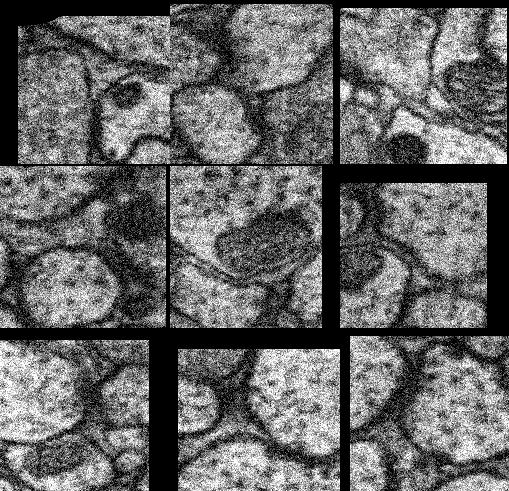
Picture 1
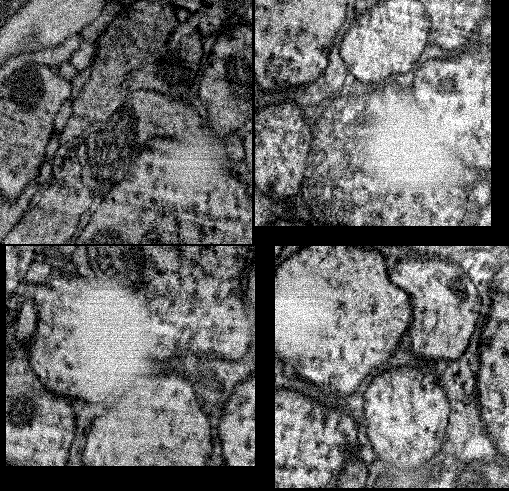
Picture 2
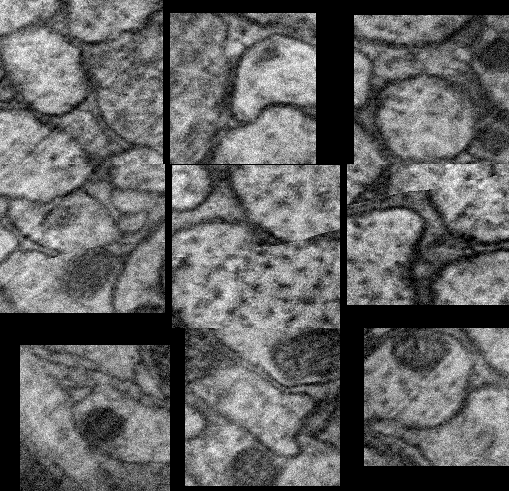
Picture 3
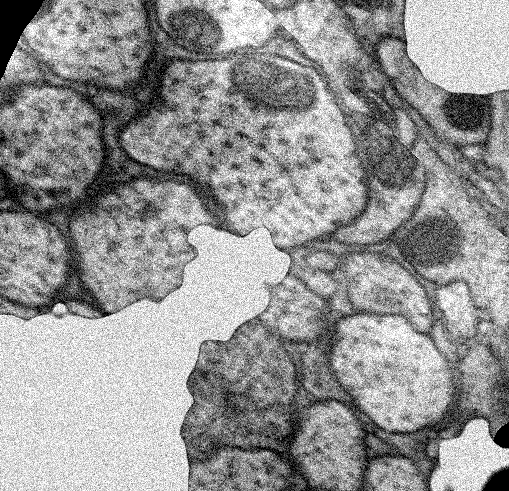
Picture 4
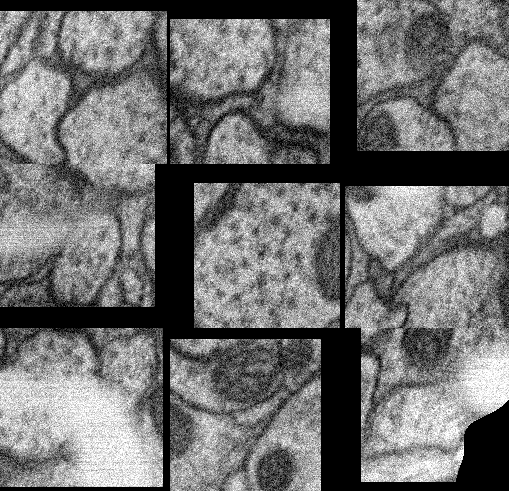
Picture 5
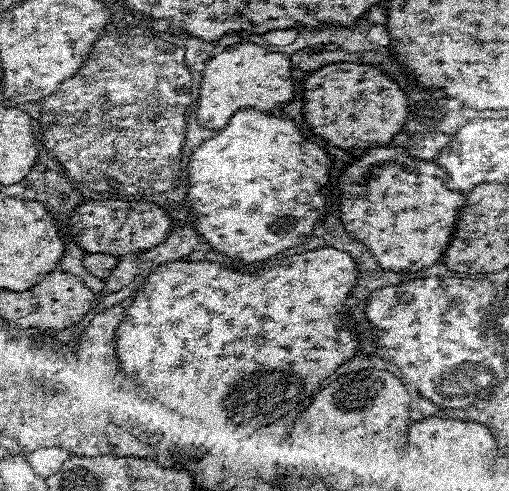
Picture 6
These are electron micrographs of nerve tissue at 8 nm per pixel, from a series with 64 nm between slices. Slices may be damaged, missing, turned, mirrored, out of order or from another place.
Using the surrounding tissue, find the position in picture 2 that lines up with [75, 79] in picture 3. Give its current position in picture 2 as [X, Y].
[376, 67]

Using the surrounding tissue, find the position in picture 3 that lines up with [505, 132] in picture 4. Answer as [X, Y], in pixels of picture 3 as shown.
[57, 425]

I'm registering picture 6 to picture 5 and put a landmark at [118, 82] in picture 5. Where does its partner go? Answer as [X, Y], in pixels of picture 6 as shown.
[314, 141]

